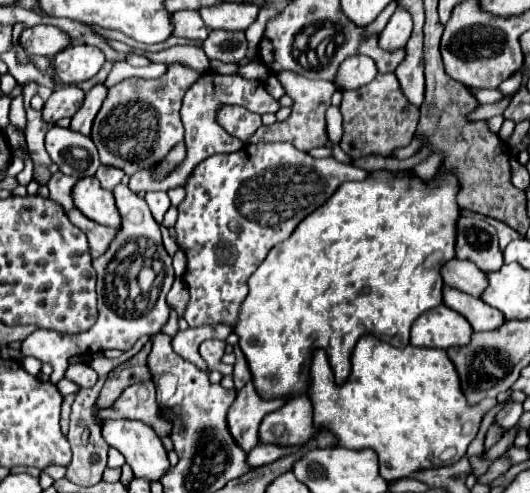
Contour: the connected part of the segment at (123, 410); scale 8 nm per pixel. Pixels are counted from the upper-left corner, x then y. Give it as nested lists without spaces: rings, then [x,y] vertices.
[[[151,380],[133,384],[123,390],[119,400],[109,408],[109,418],[131,418],[149,424],[159,436],[169,434],[171,424],[159,420],[159,406],[155,400],[155,386]]]

